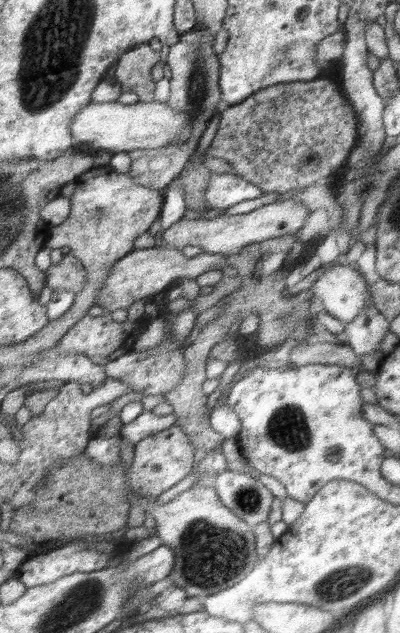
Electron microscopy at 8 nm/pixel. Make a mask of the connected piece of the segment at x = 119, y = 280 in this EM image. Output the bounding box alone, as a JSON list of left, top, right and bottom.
[97,248,229,314]

